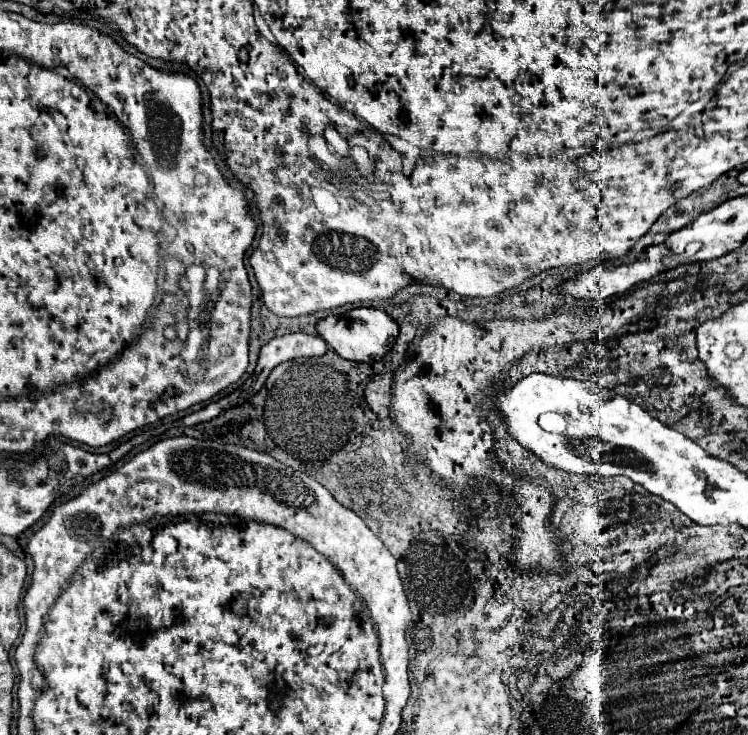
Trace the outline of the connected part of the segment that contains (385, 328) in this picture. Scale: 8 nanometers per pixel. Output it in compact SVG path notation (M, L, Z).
M354 309L344 315L330 315L330 317L324 317L322 321L318 321L316 329L318 329L318 335L342 359L358 361L358 363L372 363L374 359L384 357L392 349L392 345L398 337L396 321L380 309Z

